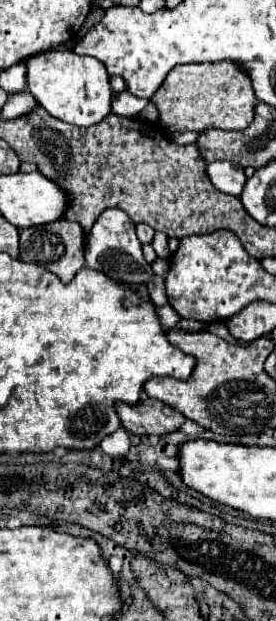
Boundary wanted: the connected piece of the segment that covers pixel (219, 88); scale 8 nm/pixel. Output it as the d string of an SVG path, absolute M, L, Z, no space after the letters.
M228 60L218 64L186 64L172 68L162 86L156 90L156 94L150 98L150 102L156 104L160 122L170 132L204 132L208 128L220 128L220 130L242 130L250 124L254 118L254 90L250 88L250 78L244 72L238 72L234 64Z

